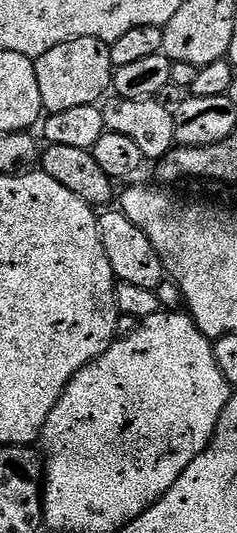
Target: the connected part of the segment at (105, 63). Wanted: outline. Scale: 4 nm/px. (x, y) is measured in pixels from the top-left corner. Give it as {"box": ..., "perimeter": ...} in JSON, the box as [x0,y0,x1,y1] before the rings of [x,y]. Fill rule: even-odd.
{"box":[34,39,115,114],"perimeter":[[[72,39],[68,43],[60,43],[60,47],[52,47],[52,51],[44,51],[44,55],[34,61],[34,70],[36,83],[40,83],[42,108],[51,114],[68,111],[72,107],[98,105],[111,92],[115,68],[107,42]]]}

